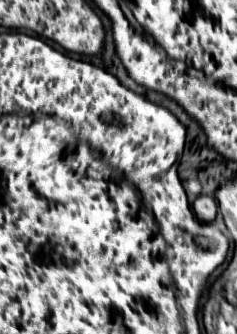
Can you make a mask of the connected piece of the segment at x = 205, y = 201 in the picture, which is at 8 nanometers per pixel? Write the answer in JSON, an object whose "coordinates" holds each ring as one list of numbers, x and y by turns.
{"coordinates":[[200,195,200,197,192,203,192,209,194,209,196,217,198,217,200,221,204,221,204,223,214,221,216,211,218,211,214,197,208,197,208,195]]}

